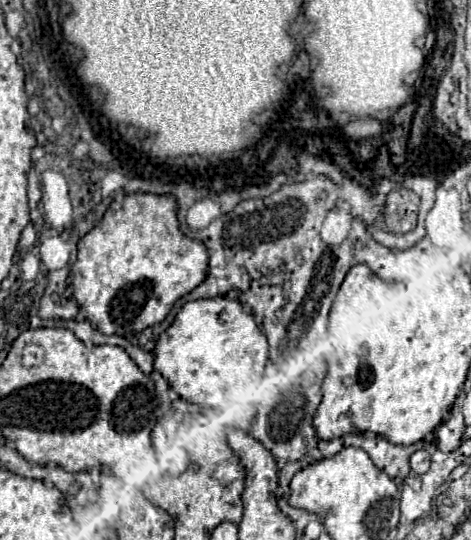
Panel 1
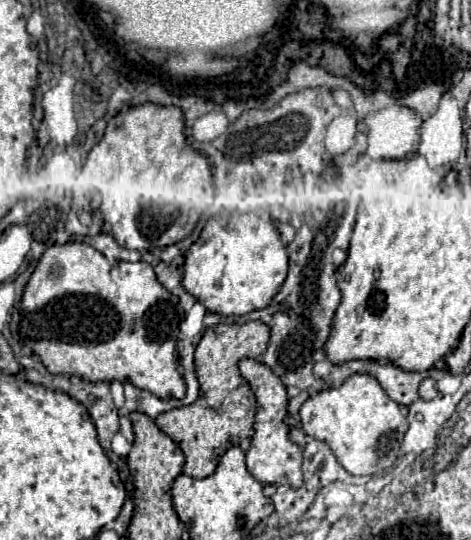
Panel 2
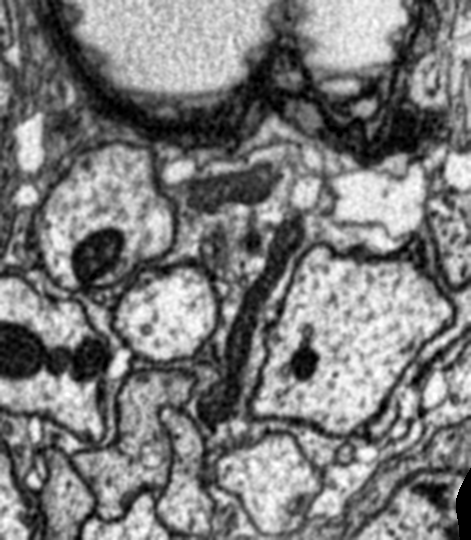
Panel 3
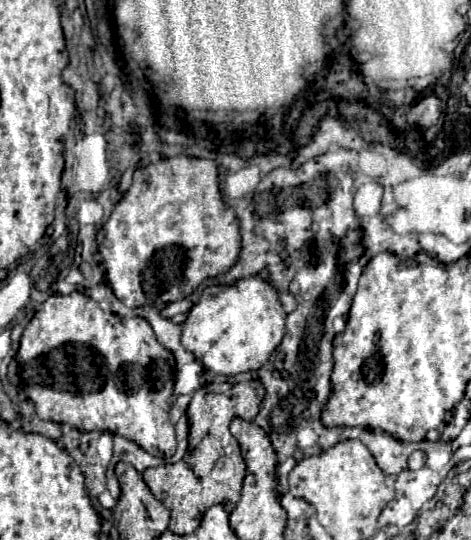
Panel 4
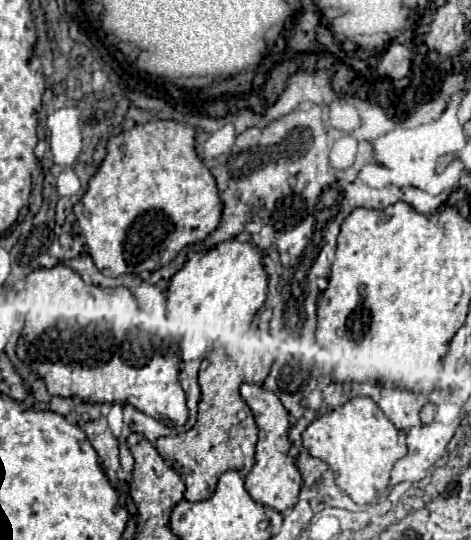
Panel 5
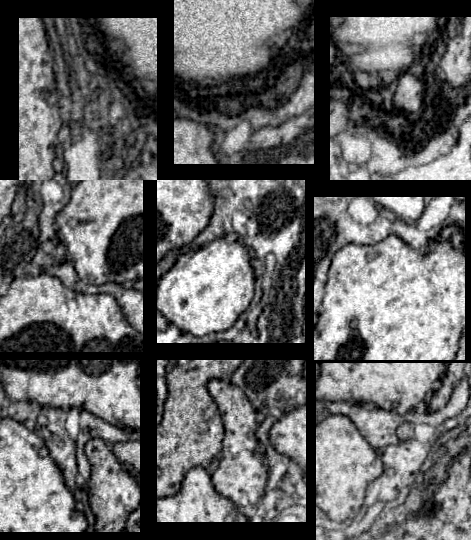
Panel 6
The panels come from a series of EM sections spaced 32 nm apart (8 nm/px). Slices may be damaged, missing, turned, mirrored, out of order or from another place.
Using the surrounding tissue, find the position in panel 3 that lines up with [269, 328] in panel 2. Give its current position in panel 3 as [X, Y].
[192, 379]

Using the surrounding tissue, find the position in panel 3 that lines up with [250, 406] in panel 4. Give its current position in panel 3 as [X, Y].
[181, 393]

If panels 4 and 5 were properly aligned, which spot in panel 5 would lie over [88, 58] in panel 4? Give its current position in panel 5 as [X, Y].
[55, 31]

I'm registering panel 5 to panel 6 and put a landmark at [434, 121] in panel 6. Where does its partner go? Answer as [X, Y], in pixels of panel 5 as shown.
[421, 86]

